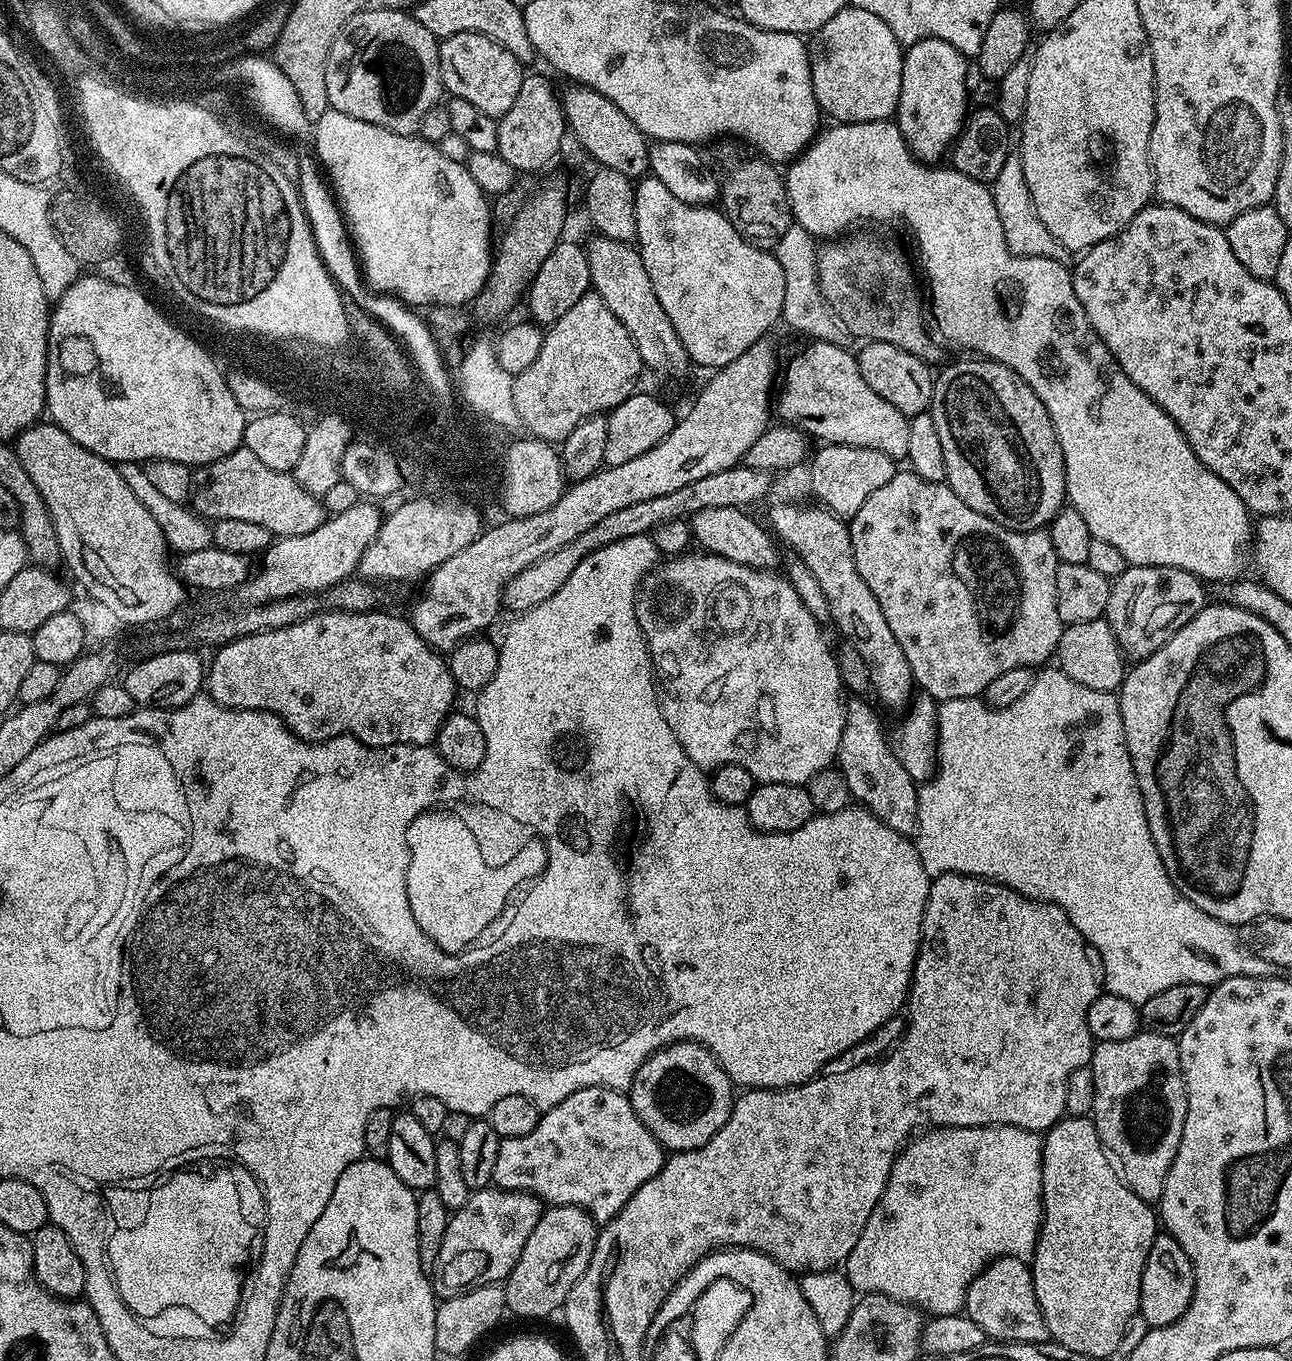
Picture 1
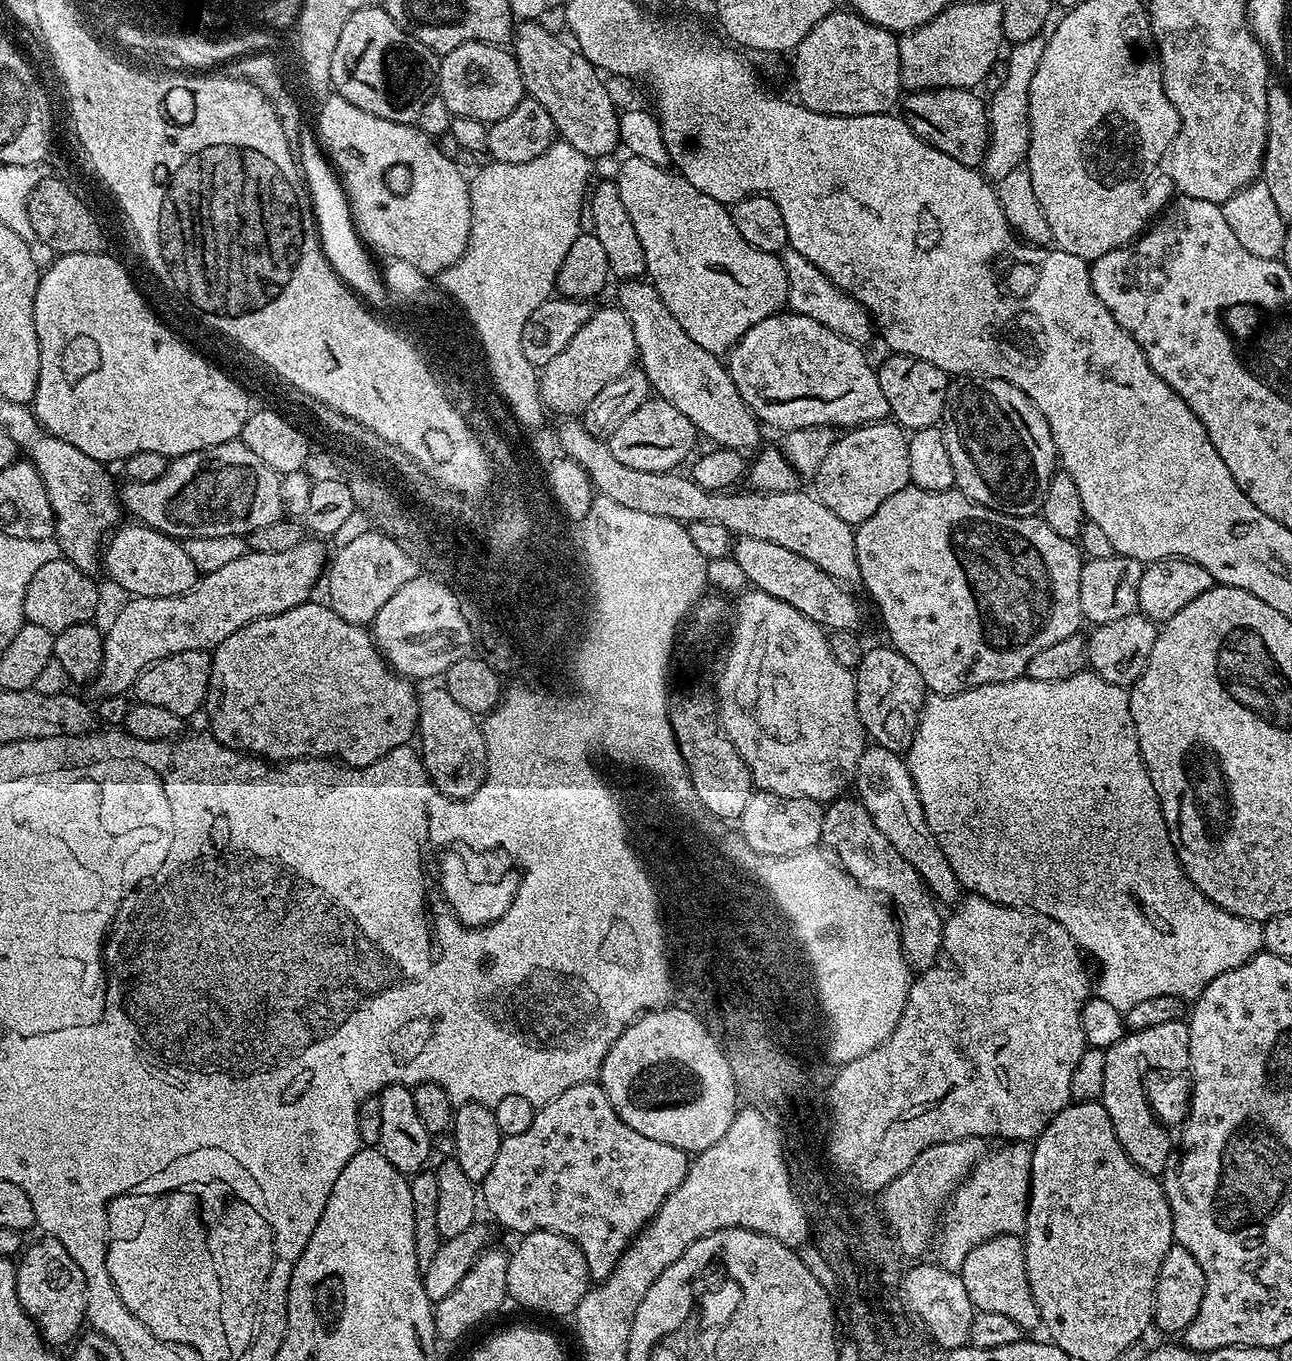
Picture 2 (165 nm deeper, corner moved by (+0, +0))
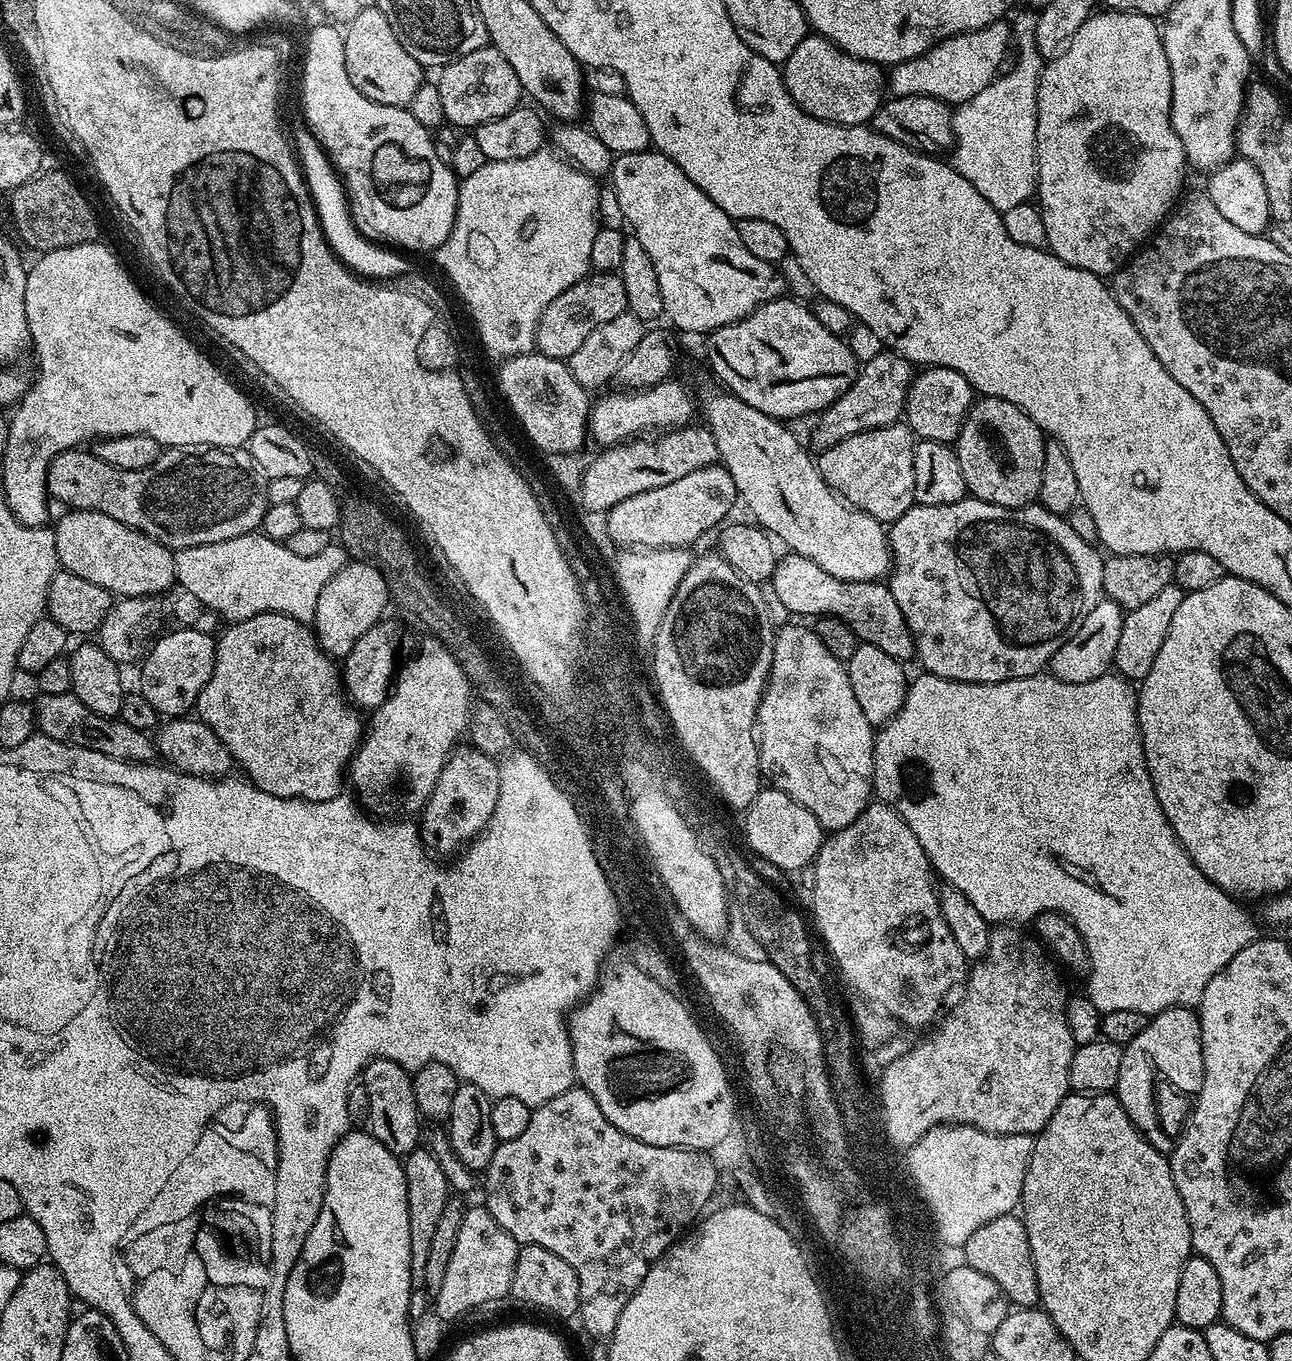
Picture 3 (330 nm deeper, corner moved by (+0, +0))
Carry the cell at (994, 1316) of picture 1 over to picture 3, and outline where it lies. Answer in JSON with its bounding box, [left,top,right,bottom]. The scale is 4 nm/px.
[962,1214,1040,1308]

